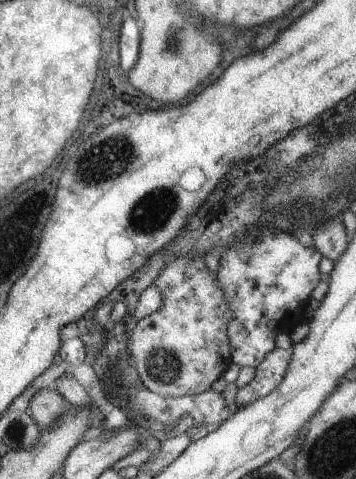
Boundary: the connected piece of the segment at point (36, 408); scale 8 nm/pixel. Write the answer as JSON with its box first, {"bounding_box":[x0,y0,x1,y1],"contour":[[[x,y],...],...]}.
{"bounding_box":[29,387,69,426],"contour":[[[53,387],[40,389],[29,400],[29,415],[41,426],[52,424],[68,410],[69,402]]]}

